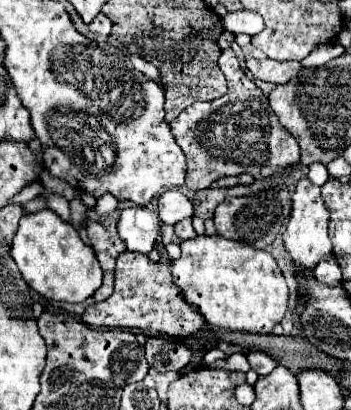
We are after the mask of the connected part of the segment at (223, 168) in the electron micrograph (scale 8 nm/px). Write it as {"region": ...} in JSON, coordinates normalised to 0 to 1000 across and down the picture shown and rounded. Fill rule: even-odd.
{"region":[[[638,120],[627,134],[627,168],[650,198],[650,222],[644,232],[593,246],[593,251],[553,251],[547,261],[530,261],[490,300],[484,300],[484,320],[501,339],[501,349],[519,359],[524,378],[530,378],[530,398],[536,398],[536,417],[530,417],[530,456],[558,471],[575,461],[593,461],[604,451],[604,441],[627,437],[627,432],[650,432],[650,427],[689,427],[695,417],[712,422],[724,437],[746,437],[764,432],[775,422],[792,417],[832,417],[855,388],[855,359],[849,344],[815,320],[815,310],[803,310],[803,300],[792,295],[792,285],[781,280],[781,271],[764,256],[764,237],[746,227],[746,217],[735,217],[689,173],[678,139],[667,134],[661,120]]]}

